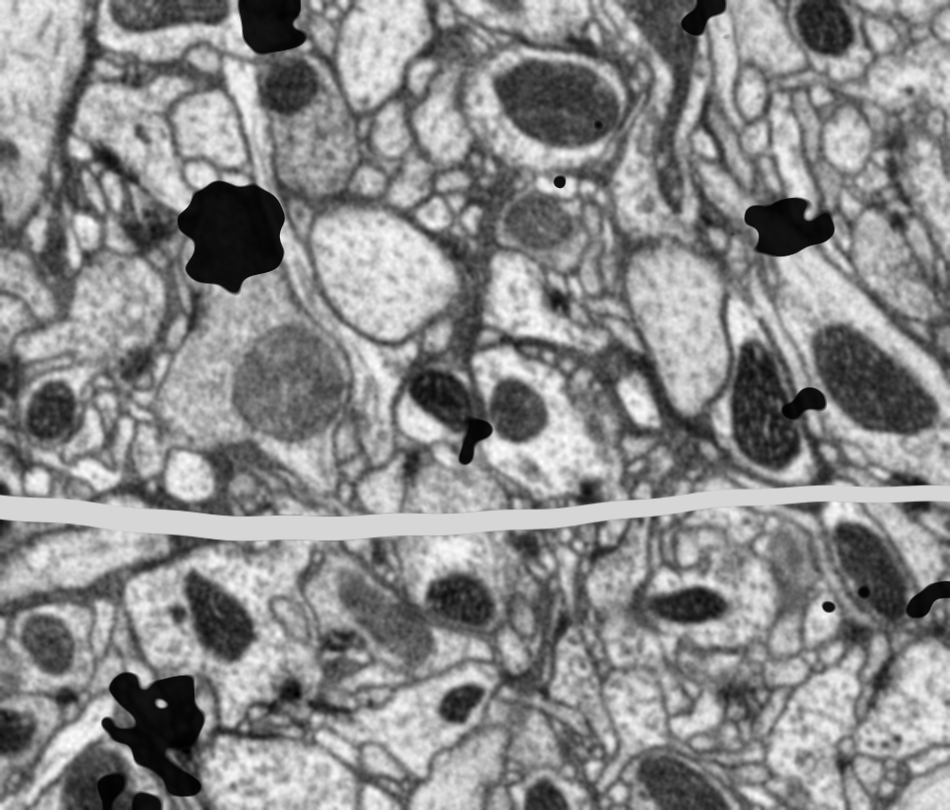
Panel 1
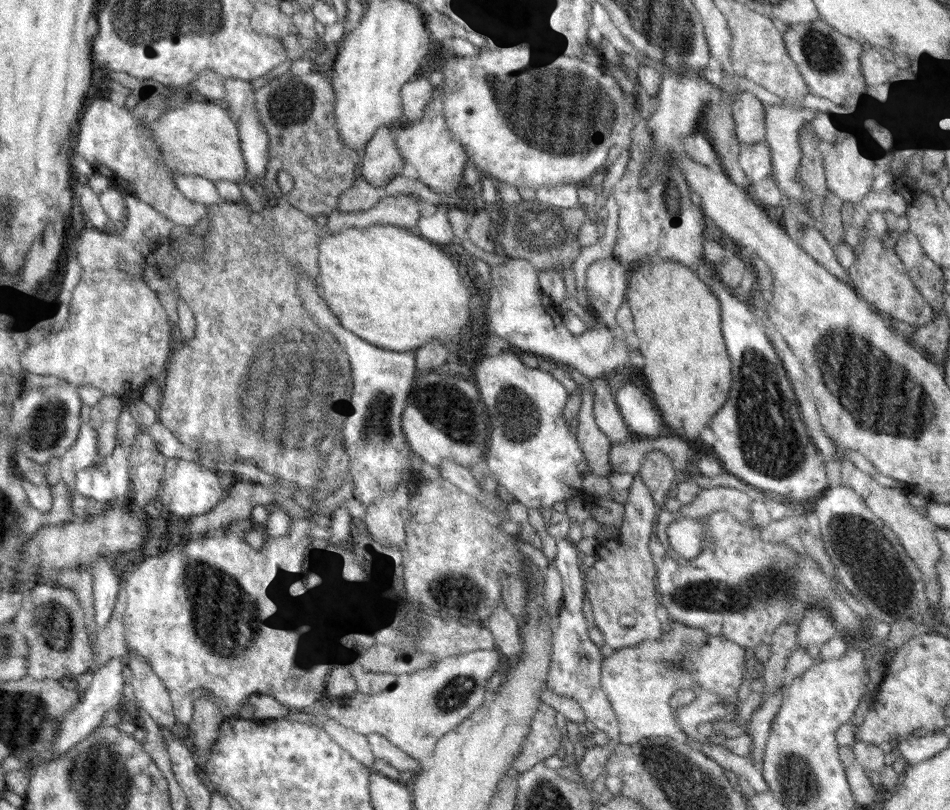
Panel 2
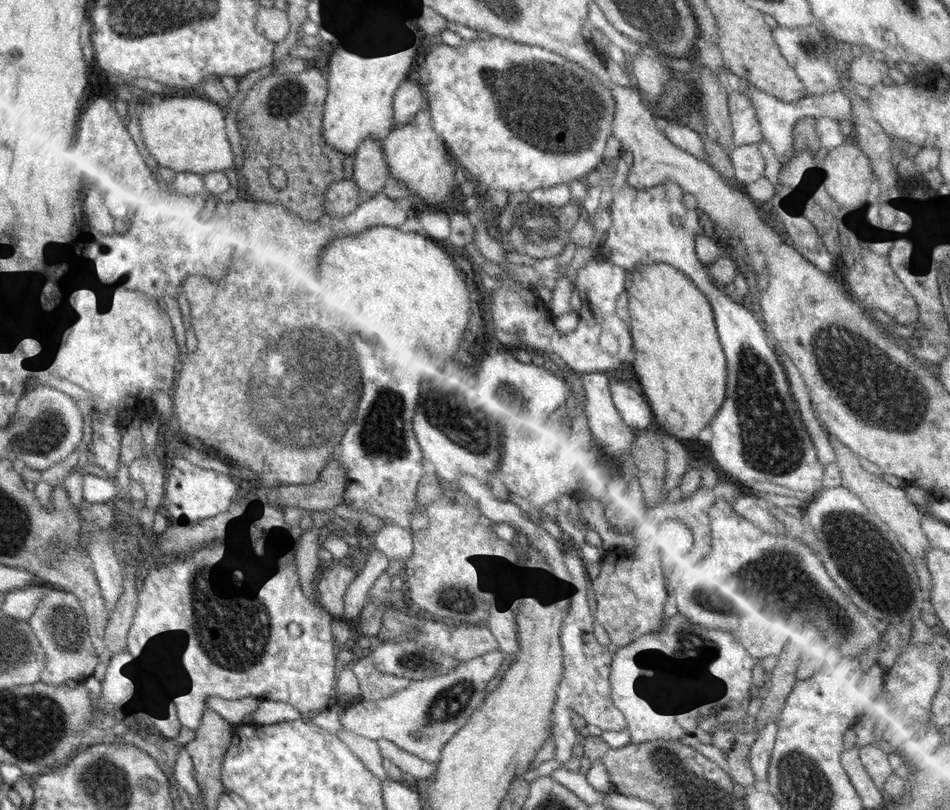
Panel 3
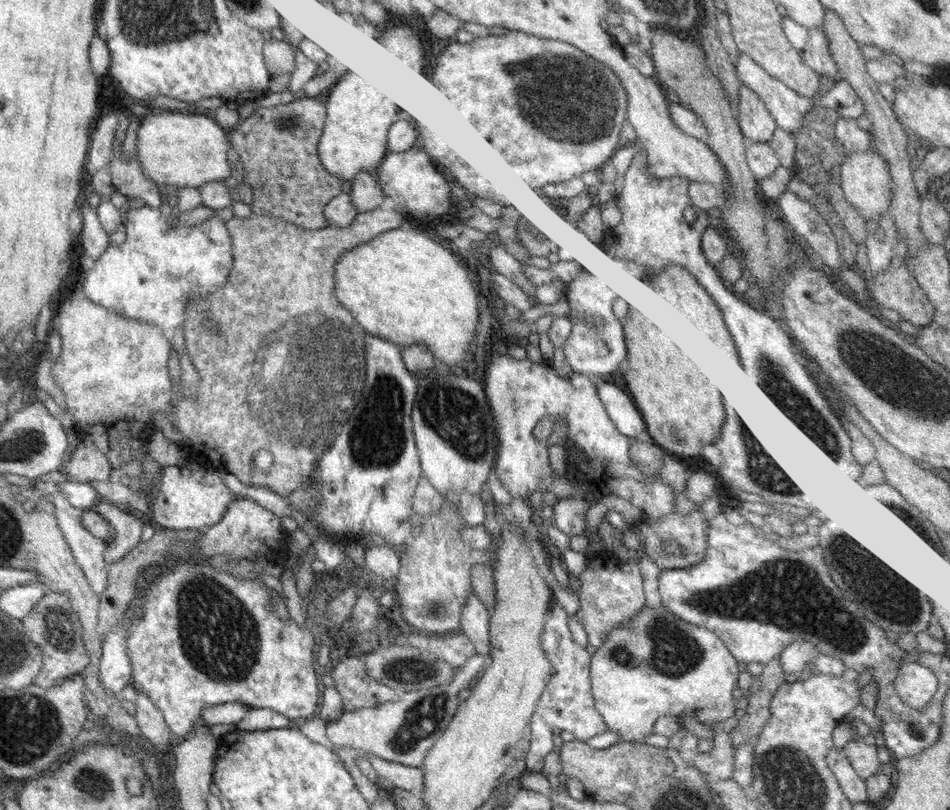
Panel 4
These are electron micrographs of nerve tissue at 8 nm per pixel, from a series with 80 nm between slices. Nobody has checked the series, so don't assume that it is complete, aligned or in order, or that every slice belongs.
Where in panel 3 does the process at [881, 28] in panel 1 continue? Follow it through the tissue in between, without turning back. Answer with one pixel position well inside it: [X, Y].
[866, 70]

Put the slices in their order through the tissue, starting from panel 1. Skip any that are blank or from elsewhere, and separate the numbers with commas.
1, 2, 3, 4

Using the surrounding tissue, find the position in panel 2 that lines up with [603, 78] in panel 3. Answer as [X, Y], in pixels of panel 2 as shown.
[608, 82]

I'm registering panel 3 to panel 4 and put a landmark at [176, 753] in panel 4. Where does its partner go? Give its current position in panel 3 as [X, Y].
[190, 751]

